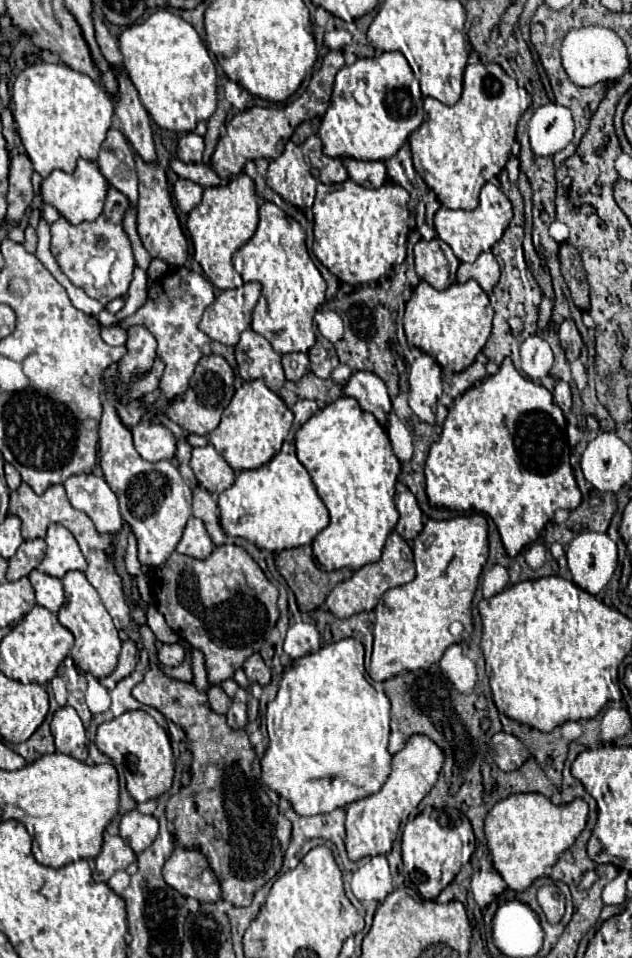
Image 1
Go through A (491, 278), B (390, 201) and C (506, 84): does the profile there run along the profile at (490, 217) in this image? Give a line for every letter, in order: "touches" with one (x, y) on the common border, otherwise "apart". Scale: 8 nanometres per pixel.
A: touches (476, 258)
B: apart
C: touches (477, 201)

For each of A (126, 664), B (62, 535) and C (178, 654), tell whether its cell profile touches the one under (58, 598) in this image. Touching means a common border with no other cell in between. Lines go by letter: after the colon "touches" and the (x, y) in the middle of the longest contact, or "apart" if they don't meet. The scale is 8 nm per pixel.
A: apart
B: touches (48, 574)
C: apart

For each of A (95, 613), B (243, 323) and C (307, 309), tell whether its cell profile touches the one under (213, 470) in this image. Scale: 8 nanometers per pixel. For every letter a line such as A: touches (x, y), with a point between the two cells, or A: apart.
A: apart
B: apart
C: apart

